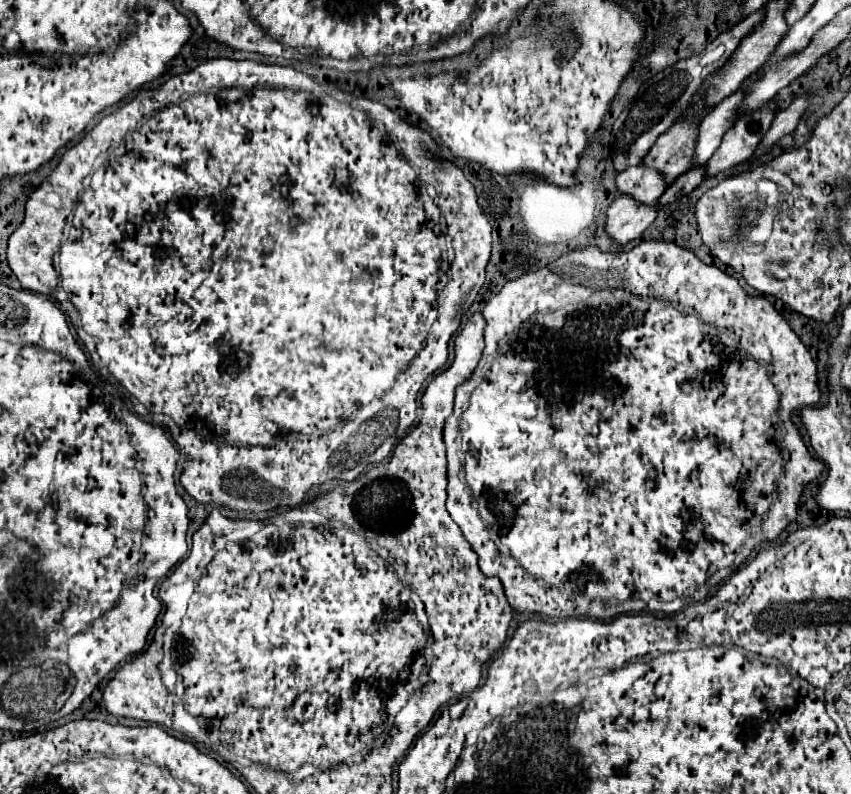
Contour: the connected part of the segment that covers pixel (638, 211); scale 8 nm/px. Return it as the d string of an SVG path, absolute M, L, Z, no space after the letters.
M632 195L628 197L616 197L616 201L608 209L608 221L606 221L606 231L620 243L628 243L636 237L642 235L642 231L654 223L658 215L658 203L652 205L640 205Z

